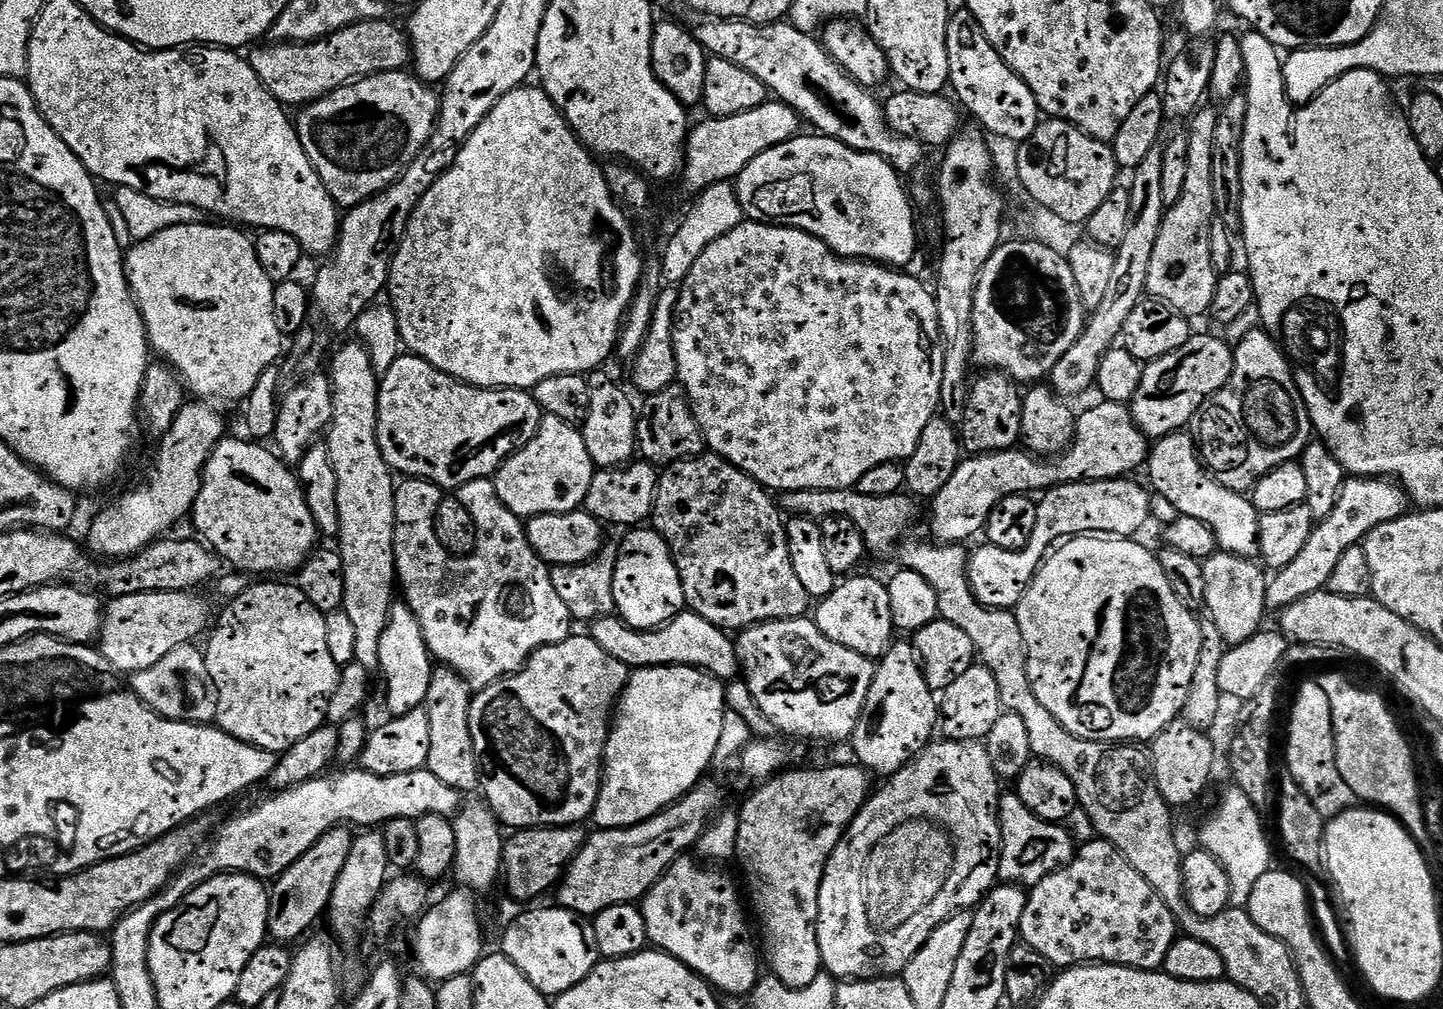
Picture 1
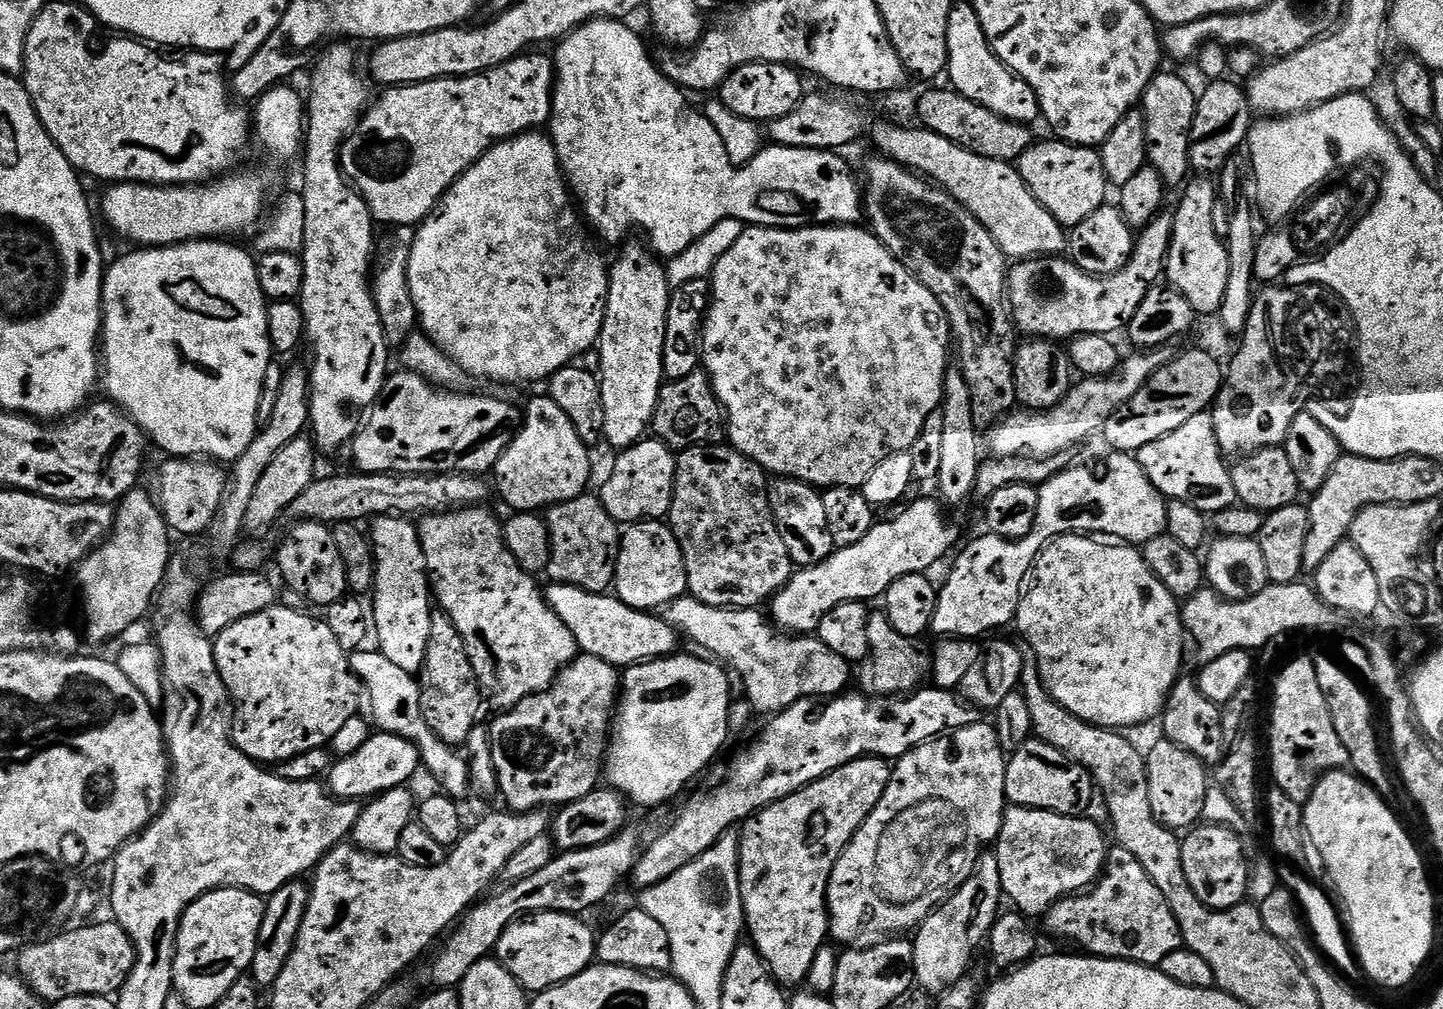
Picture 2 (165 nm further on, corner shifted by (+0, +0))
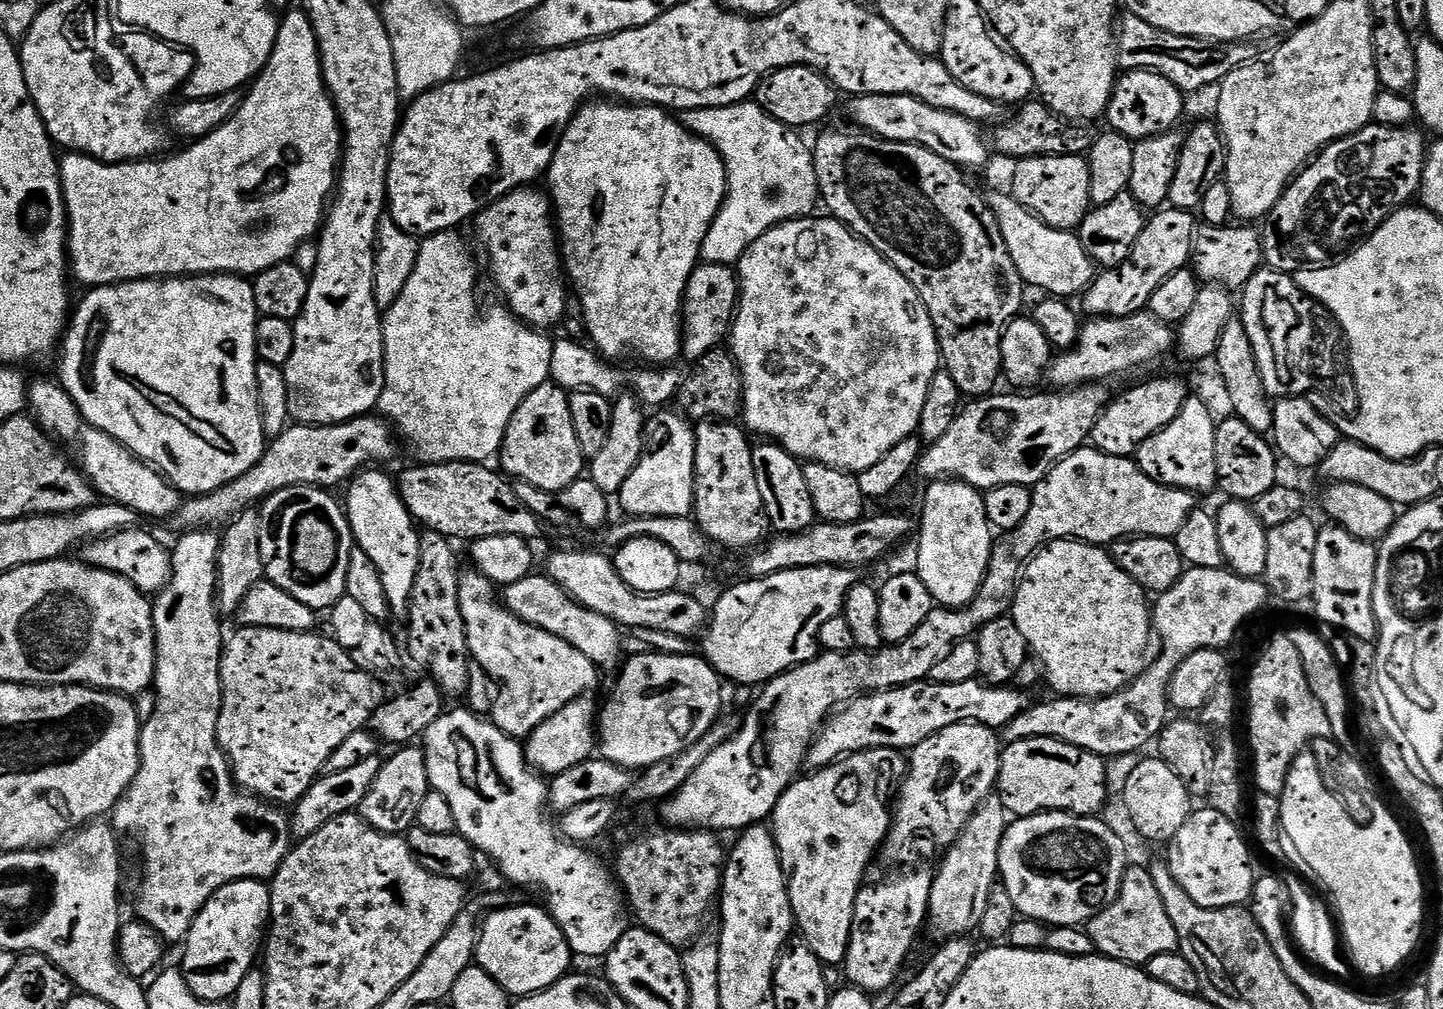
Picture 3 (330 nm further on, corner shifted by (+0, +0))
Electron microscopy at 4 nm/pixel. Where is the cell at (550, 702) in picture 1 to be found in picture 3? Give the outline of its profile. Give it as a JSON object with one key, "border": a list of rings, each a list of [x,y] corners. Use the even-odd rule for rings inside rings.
{"border":[[[591,695],[579,696],[526,737],[524,758],[537,773],[551,778],[570,770],[570,766],[578,766],[578,762],[593,759],[598,748],[598,704],[592,699]]]}

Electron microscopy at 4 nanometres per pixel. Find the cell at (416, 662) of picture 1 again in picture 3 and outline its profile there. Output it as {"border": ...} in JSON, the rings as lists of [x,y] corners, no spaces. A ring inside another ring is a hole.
{"border":[[[379,467],[361,470],[352,477],[348,488],[346,511],[352,527],[355,547],[370,554],[370,562],[382,578],[382,590],[386,590],[389,610],[393,617],[407,617],[410,598],[414,590],[414,578],[418,578],[420,561],[420,532],[417,521],[413,520],[400,497],[397,481]]]}

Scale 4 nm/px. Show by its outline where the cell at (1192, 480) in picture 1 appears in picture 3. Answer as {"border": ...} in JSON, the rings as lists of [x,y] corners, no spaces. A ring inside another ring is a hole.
{"border":[[[1189,395],[1182,406],[1178,418],[1170,422],[1161,432],[1156,432],[1135,454],[1135,461],[1142,471],[1159,484],[1171,488],[1181,488],[1193,494],[1200,492],[1216,492],[1216,455],[1214,454],[1214,438],[1216,437],[1216,423],[1206,412],[1205,403],[1200,401],[1199,395]]]}

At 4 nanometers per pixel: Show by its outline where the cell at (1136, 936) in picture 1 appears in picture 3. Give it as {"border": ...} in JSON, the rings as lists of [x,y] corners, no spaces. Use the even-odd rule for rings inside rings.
{"border":[[[1136,863],[1124,872],[1118,898],[1088,920],[1086,931],[1099,955],[1133,966],[1145,966],[1152,958],[1176,952],[1180,947],[1178,930],[1166,915],[1166,906],[1162,906],[1162,894],[1154,886],[1151,867]]]}

